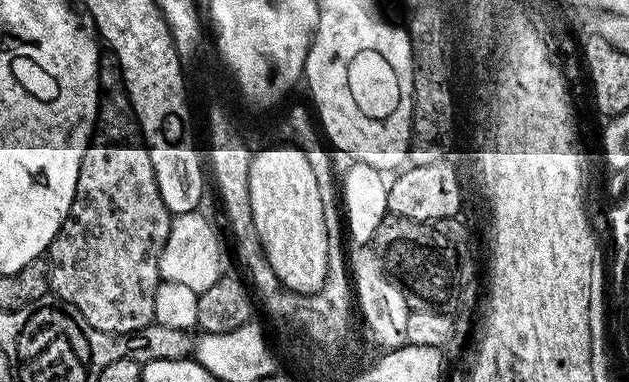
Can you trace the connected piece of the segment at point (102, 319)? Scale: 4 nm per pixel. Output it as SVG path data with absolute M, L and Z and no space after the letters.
M102 54L98 57L98 119L94 122L94 130L90 133L90 143L87 144L82 161L80 162L80 174L76 182L76 194L72 198L72 206L60 226L54 241L50 243L48 249L48 267L50 269L50 292L61 303L69 304L92 326L101 332L110 332L114 336L127 336L129 332L144 330L144 326L154 323L154 299L156 290L160 283L158 274L158 259L164 250L164 242L168 240L168 230L172 213L168 206L164 206L164 198L160 198L160 190L156 182L156 174L152 170L152 158L150 151L146 148L146 141L142 139L142 134L138 126L138 121L134 119L134 107L130 101L130 95L126 93L126 83L122 77L122 68L118 65L118 60L113 54Z

